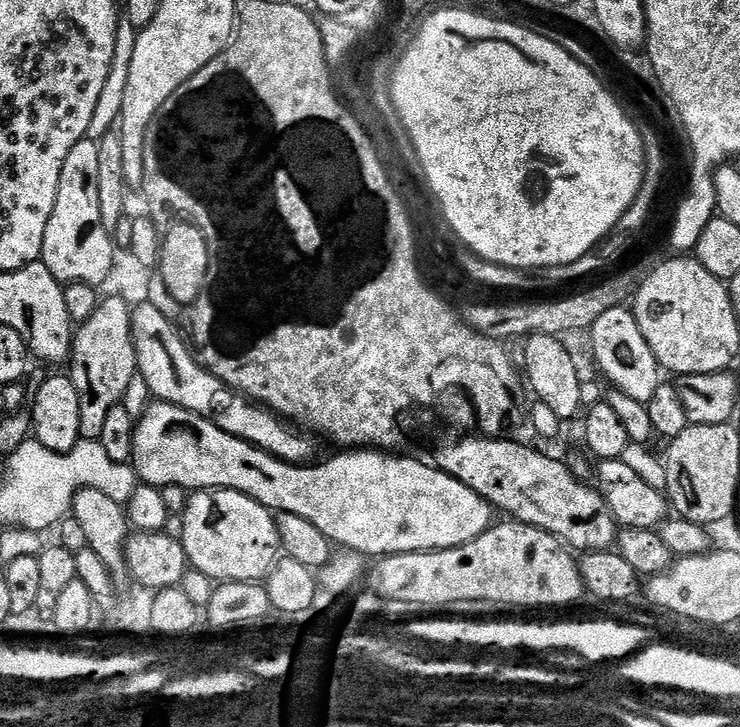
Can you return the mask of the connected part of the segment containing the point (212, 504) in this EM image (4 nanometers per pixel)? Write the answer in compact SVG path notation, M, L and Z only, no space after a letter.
M233 488L193 491L187 497L182 521L182 543L189 565L216 582L259 581L276 563L281 551L273 509Z

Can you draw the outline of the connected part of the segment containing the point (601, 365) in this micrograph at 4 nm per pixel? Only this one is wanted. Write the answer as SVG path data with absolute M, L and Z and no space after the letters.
M627 307L612 308L594 321L592 335L592 360L596 368L609 380L611 387L625 392L630 398L643 402L654 398L654 390L662 383L662 369L654 358L642 330L638 330L636 316Z

